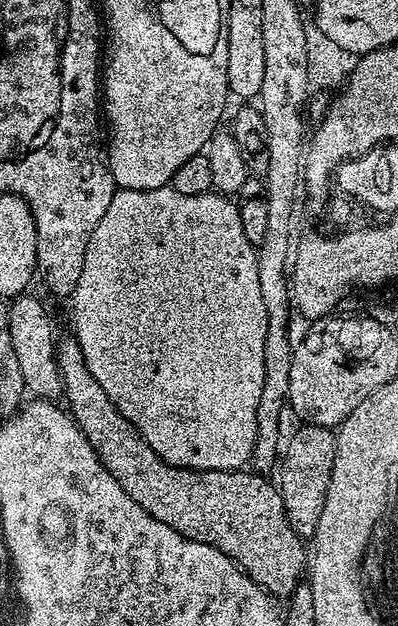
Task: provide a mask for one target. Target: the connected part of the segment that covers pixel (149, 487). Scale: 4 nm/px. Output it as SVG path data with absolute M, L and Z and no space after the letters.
M74 338L61 339L56 345L56 361L58 362L58 374L62 378L62 400L70 409L70 415L76 425L82 430L82 434L90 442L90 446L96 451L96 457L110 470L114 482L150 514L150 518L158 518L170 530L178 530L186 538L194 542L202 542L206 546L214 546L222 550L231 558L246 575L260 588L263 588L273 598L291 597L292 593L300 587L304 576L304 563L308 556L304 553L305 541L290 526L286 518L284 500L280 496L280 489L275 483L263 480L263 475L252 470L206 470L197 472L190 468L179 468L160 459L154 450L138 434L138 430L128 419L120 413L118 406L106 398L102 386L94 382L94 374L86 366L82 358L82 350Z

